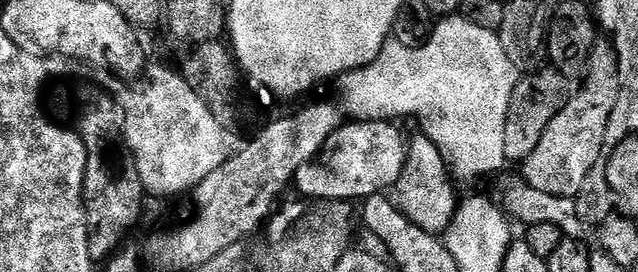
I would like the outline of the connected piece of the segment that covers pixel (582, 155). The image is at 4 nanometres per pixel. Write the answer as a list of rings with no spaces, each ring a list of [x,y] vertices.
[[[597,53],[588,59],[584,83],[576,95],[569,97],[556,111],[548,127],[542,132],[542,140],[522,163],[523,185],[538,188],[538,192],[550,192],[550,196],[575,199],[584,189],[590,172],[597,169],[605,149],[604,133],[607,116],[614,101],[614,66],[604,54]]]

